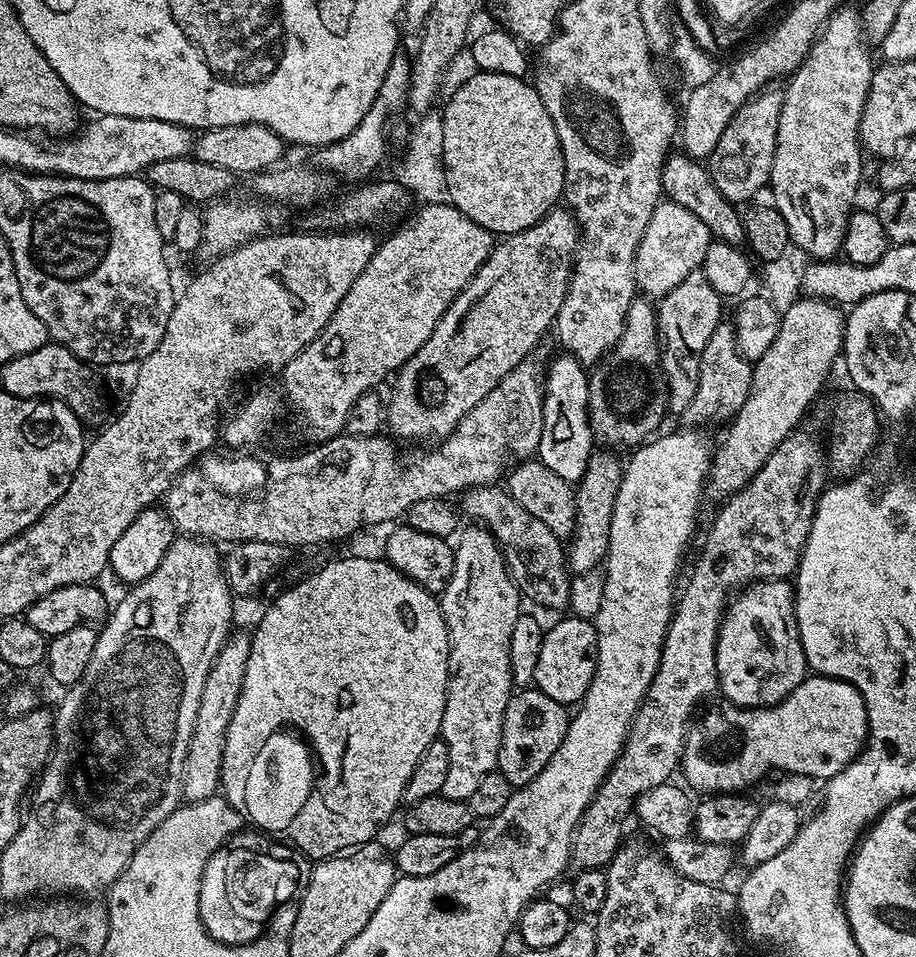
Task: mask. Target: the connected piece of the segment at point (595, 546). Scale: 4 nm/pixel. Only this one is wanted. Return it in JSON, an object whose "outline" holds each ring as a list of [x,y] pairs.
{"outline":[[[596,450],[586,462],[586,470],[575,485],[576,514],[572,535],[566,544],[566,563],[573,573],[599,569],[608,555],[610,518],[614,514],[614,498],[618,498],[625,465],[612,450]]]}

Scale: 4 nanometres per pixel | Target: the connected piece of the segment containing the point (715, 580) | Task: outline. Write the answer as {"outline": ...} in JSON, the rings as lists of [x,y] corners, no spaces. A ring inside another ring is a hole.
{"outline":[[[797,430],[787,436],[776,447],[774,454],[766,458],[764,465],[750,478],[750,482],[733,496],[727,497],[724,504],[716,512],[712,525],[708,528],[708,537],[700,548],[700,557],[678,592],[672,610],[672,621],[668,624],[668,632],[664,636],[664,645],[660,651],[660,661],[656,667],[654,678],[650,682],[650,690],[646,690],[640,709],[632,718],[628,727],[628,736],[624,739],[624,750],[612,764],[600,788],[593,794],[592,801],[586,806],[584,816],[576,827],[572,838],[572,854],[570,864],[573,869],[603,869],[614,858],[625,835],[623,820],[628,812],[633,811],[636,799],[652,787],[662,786],[673,779],[672,771],[680,768],[680,755],[684,752],[684,736],[697,711],[699,700],[707,701],[711,692],[717,691],[716,682],[716,643],[720,633],[720,619],[724,617],[726,605],[734,590],[739,590],[758,580],[782,580],[791,577],[800,564],[800,555],[806,546],[806,538],[810,534],[812,519],[816,513],[816,501],[826,487],[824,475],[829,475],[826,465],[826,452],[808,432]]]}

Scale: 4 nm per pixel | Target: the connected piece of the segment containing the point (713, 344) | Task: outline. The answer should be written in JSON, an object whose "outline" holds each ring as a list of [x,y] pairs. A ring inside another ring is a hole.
{"outline":[[[721,322],[710,334],[710,342],[706,342],[706,350],[702,350],[702,362],[698,370],[698,388],[694,390],[694,398],[690,406],[682,413],[683,419],[688,419],[692,426],[704,426],[700,424],[716,424],[719,420],[731,421],[736,411],[746,402],[748,391],[752,385],[752,364],[741,354],[736,345],[736,329],[731,323]]]}

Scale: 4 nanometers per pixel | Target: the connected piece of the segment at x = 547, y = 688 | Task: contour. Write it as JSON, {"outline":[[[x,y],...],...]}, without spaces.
{"outline":[[[572,616],[569,620],[560,620],[553,628],[549,627],[544,633],[542,642],[542,654],[538,654],[538,666],[536,667],[535,687],[545,692],[554,702],[565,706],[579,705],[580,699],[586,694],[590,682],[594,678],[596,669],[596,625],[591,619],[579,620]]]}

